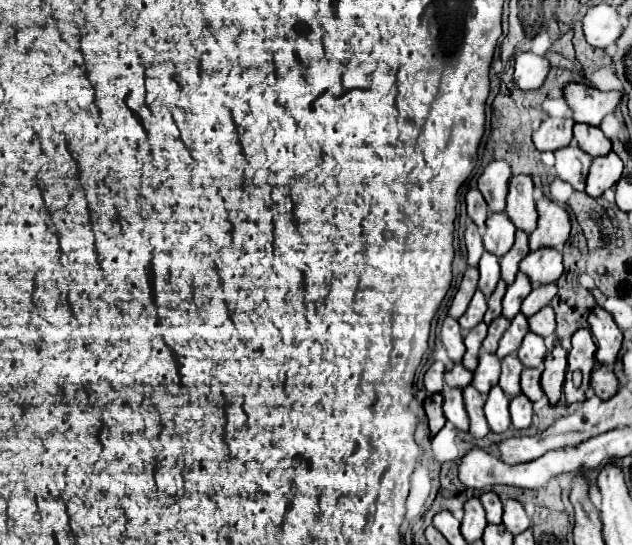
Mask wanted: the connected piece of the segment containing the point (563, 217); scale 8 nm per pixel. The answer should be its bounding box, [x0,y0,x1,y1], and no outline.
[530,197,570,251]

